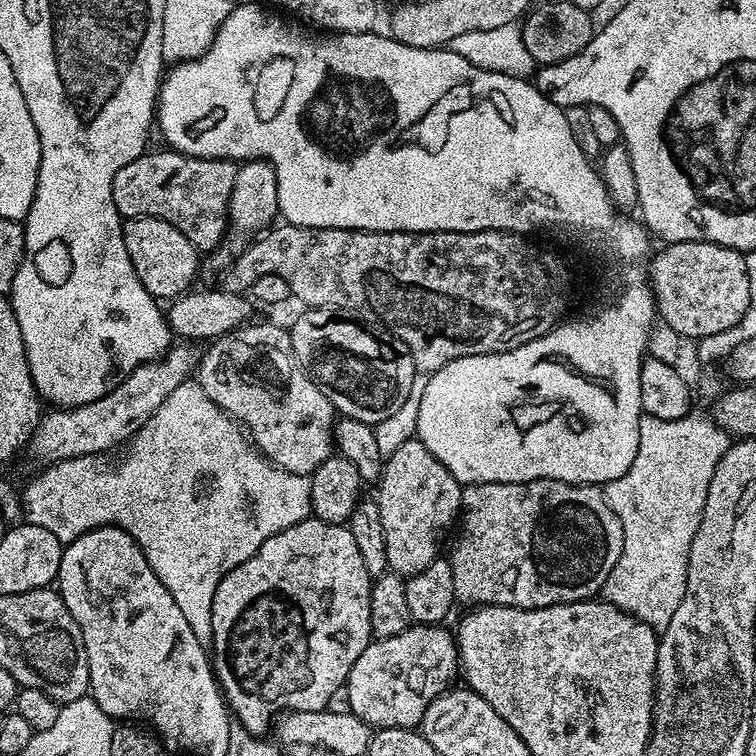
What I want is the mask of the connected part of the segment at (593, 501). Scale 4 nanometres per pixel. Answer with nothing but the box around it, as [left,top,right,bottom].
[450,480,624,608]

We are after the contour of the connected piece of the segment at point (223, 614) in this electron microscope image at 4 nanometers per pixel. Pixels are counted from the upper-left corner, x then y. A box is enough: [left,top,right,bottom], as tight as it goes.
[211,518,373,738]

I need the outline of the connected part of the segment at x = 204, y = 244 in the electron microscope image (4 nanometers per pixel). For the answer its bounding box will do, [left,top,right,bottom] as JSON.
[112,150,237,253]

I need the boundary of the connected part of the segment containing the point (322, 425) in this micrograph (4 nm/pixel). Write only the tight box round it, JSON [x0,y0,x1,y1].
[198,324,334,476]

